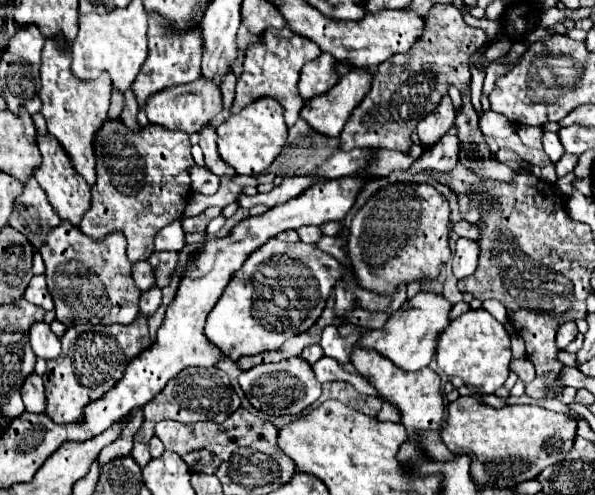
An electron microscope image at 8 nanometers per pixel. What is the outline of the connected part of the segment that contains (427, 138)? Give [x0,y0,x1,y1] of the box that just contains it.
[417,96,455,146]

